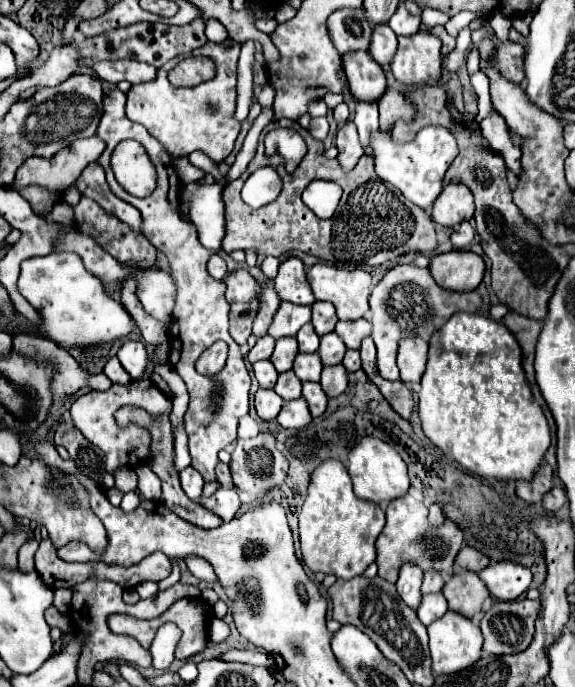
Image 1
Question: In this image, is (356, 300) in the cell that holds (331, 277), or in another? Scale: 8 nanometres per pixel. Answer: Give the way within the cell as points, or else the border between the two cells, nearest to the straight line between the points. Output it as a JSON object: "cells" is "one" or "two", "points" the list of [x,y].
{"cells":"one","points":[[343,285]]}

